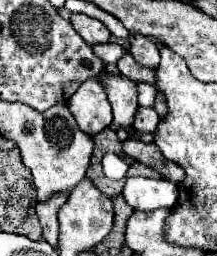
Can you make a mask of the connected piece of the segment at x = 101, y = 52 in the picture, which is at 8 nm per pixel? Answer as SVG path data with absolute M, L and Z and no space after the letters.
M104 43L104 45L94 45L92 47L94 53L104 61L104 63L116 63L124 53L126 49L120 47L120 45L114 45L114 43Z

